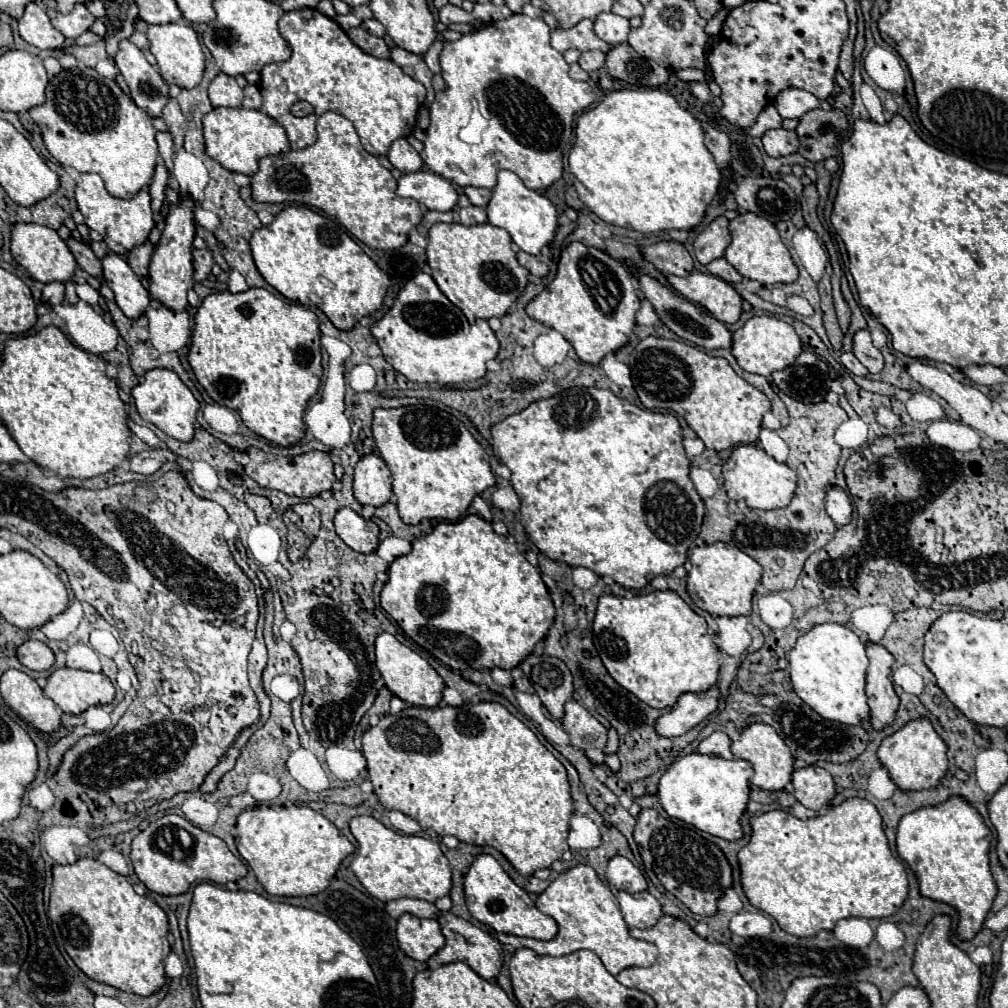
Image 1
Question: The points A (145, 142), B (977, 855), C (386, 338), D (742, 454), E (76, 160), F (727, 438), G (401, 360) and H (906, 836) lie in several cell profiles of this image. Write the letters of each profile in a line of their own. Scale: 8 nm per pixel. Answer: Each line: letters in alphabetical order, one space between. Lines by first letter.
A E
B H
C G
D
F

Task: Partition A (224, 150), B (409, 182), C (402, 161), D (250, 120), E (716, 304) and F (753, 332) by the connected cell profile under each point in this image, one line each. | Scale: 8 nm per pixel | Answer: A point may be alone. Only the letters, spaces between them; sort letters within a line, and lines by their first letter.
A D
B
C
E
F

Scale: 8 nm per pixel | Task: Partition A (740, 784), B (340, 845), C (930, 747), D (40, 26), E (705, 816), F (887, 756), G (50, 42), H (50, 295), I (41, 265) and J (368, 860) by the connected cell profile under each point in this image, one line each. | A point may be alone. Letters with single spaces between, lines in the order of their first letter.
A E
B
C F
D G
H
I
J

